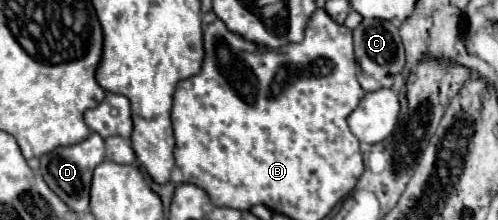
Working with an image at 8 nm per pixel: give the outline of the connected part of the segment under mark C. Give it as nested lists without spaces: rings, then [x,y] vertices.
[[[362,19],[354,29],[354,51],[360,69],[382,87],[392,87],[394,77],[404,69],[404,45],[390,21]]]

